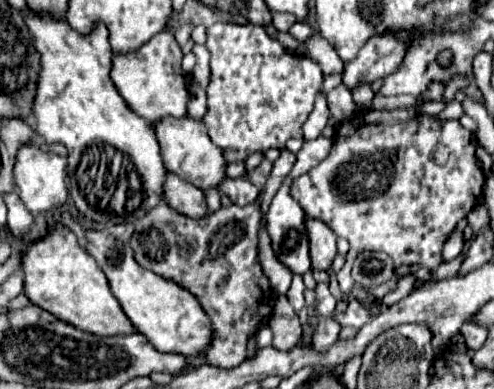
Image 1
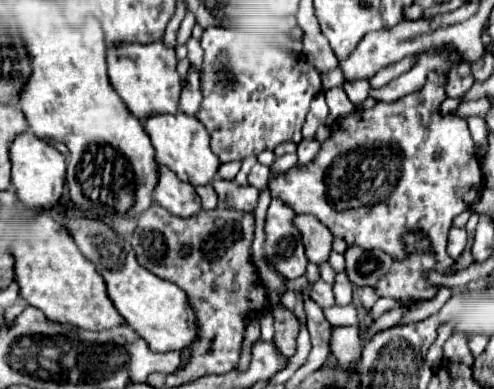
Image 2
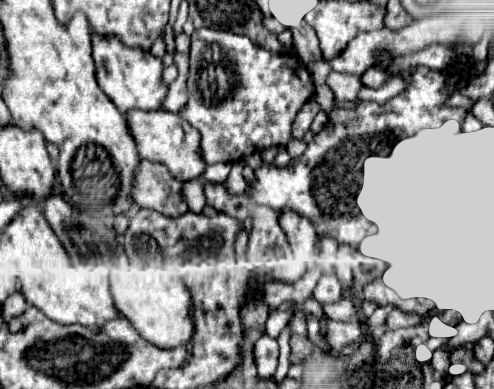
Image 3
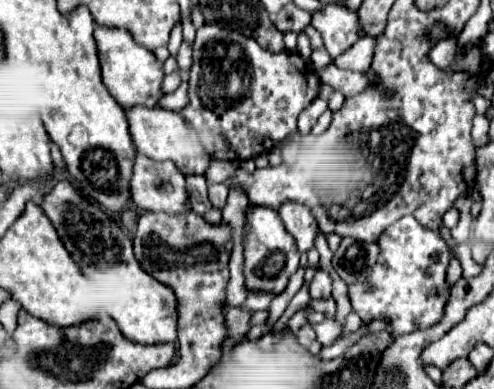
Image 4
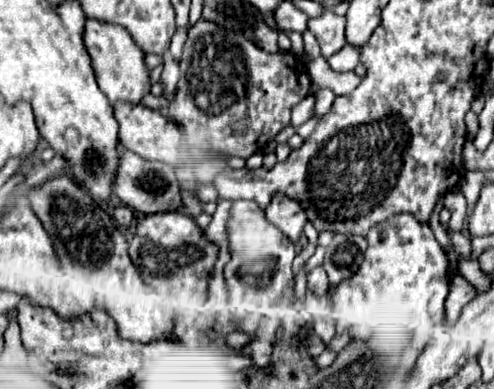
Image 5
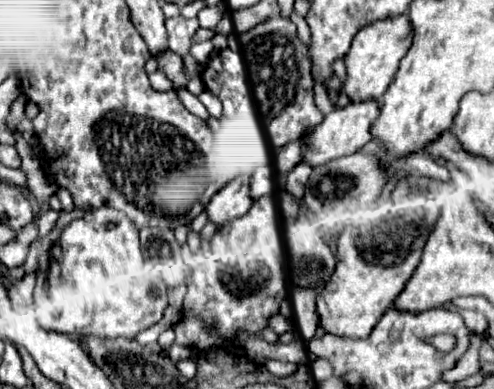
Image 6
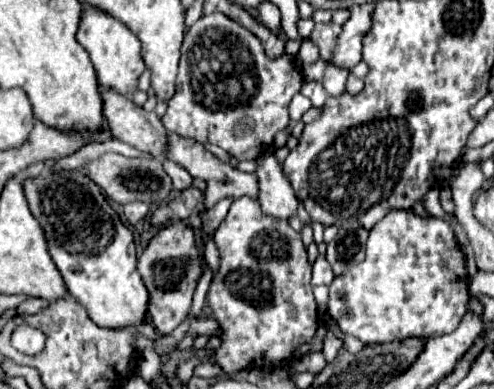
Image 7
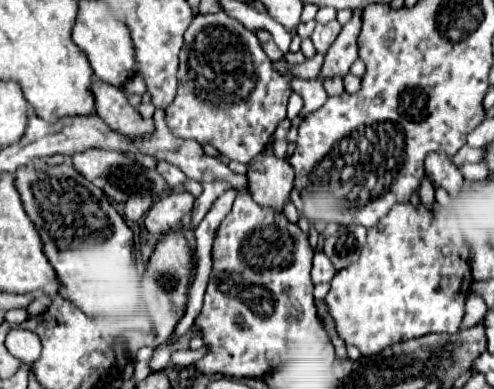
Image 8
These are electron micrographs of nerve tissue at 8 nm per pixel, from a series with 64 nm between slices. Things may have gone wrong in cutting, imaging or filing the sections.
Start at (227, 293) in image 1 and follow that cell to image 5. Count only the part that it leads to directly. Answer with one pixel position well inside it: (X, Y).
(169, 251)

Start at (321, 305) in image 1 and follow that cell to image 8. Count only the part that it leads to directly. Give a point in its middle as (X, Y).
(323, 271)

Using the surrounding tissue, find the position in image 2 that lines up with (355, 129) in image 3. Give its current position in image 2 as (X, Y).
(363, 128)

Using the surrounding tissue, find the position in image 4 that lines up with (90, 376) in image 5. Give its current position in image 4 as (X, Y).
(84, 375)

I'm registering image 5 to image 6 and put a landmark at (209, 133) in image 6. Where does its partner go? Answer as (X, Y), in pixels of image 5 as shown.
(301, 138)

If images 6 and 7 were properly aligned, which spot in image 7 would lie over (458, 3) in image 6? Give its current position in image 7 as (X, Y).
(37, 4)

